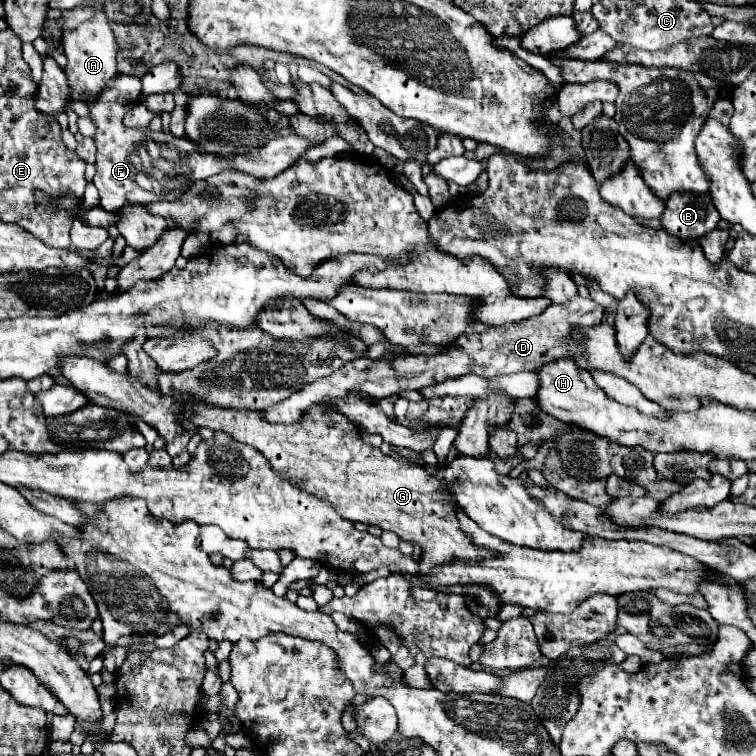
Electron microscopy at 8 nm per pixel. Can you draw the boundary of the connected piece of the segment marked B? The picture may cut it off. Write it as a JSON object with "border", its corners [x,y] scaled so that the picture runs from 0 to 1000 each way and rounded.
{"border":[[[910,254],[886,259],[873,288],[876,302],[902,320],[926,317],[931,310],[947,302],[950,291],[952,286],[947,275],[942,275],[942,265],[937,265],[937,257],[910,259]]]}

